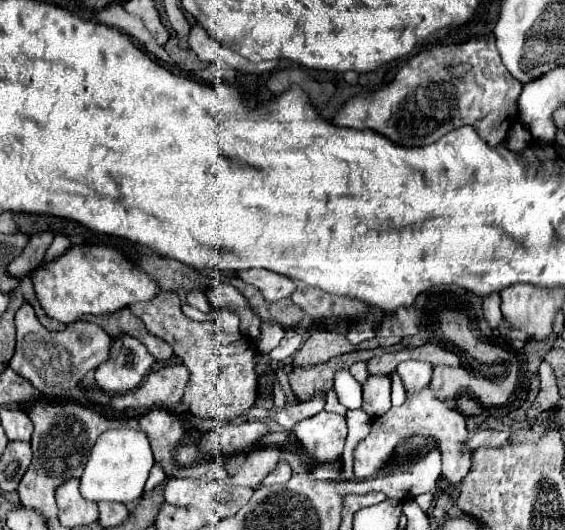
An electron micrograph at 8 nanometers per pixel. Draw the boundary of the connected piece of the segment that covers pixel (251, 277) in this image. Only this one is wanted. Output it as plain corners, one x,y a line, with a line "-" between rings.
248,269
248,271
238,271
236,273
242,281
256,285
266,301
278,301
284,297
290,297
296,291
296,283
290,281
288,277
282,277
278,273
270,273
268,269

